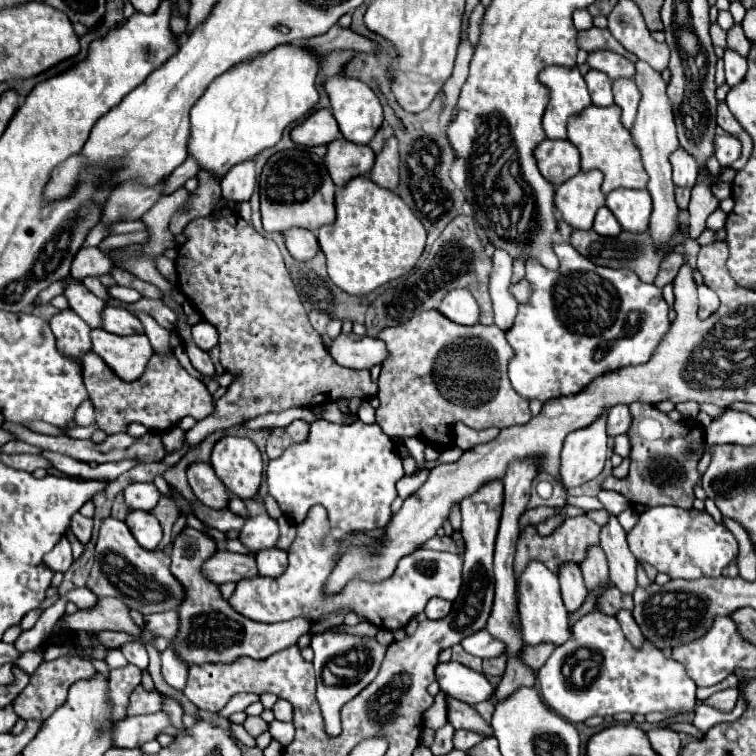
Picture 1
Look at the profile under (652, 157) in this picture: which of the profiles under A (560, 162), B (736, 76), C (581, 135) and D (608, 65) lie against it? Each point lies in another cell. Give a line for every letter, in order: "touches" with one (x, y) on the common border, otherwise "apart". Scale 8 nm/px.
A: apart
B: apart
C: touches (640, 156)
D: touches (634, 70)

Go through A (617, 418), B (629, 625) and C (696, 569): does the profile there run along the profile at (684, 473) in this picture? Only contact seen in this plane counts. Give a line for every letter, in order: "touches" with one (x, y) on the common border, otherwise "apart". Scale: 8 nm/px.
A: touches (631, 418)
B: apart
C: touches (667, 504)

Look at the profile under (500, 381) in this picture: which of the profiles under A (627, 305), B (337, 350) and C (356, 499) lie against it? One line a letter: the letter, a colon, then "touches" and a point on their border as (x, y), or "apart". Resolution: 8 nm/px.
A: touches (508, 369)
B: touches (385, 348)
C: touches (383, 431)

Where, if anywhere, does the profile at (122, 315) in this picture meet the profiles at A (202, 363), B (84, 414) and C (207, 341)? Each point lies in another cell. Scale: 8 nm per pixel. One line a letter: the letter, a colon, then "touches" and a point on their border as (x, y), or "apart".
A: apart
B: apart
C: apart

